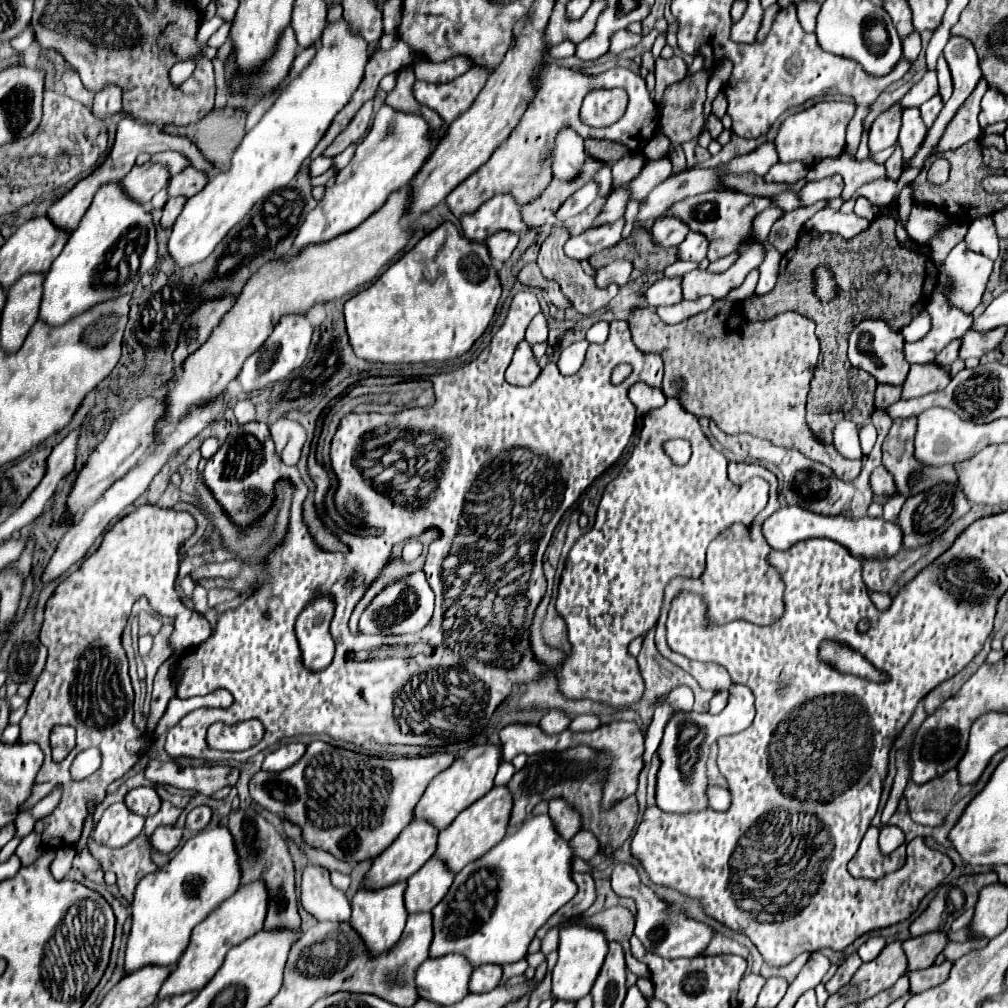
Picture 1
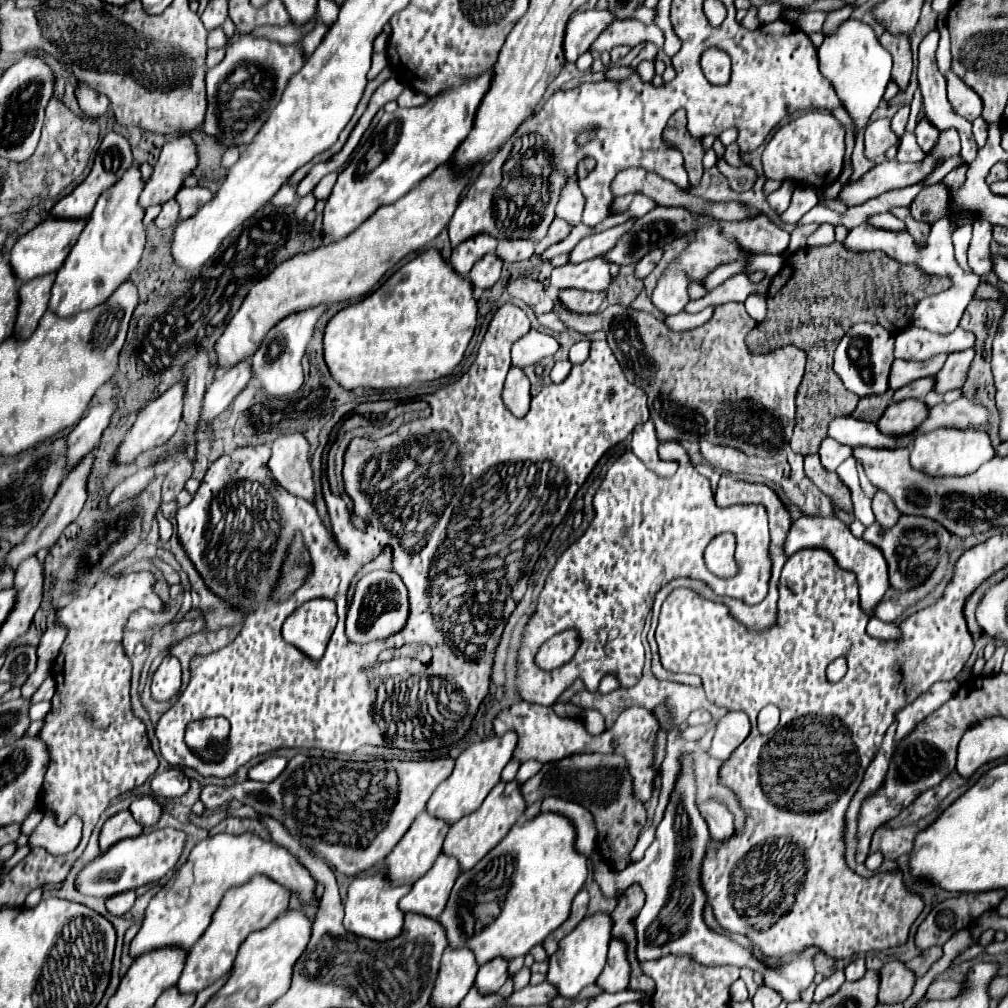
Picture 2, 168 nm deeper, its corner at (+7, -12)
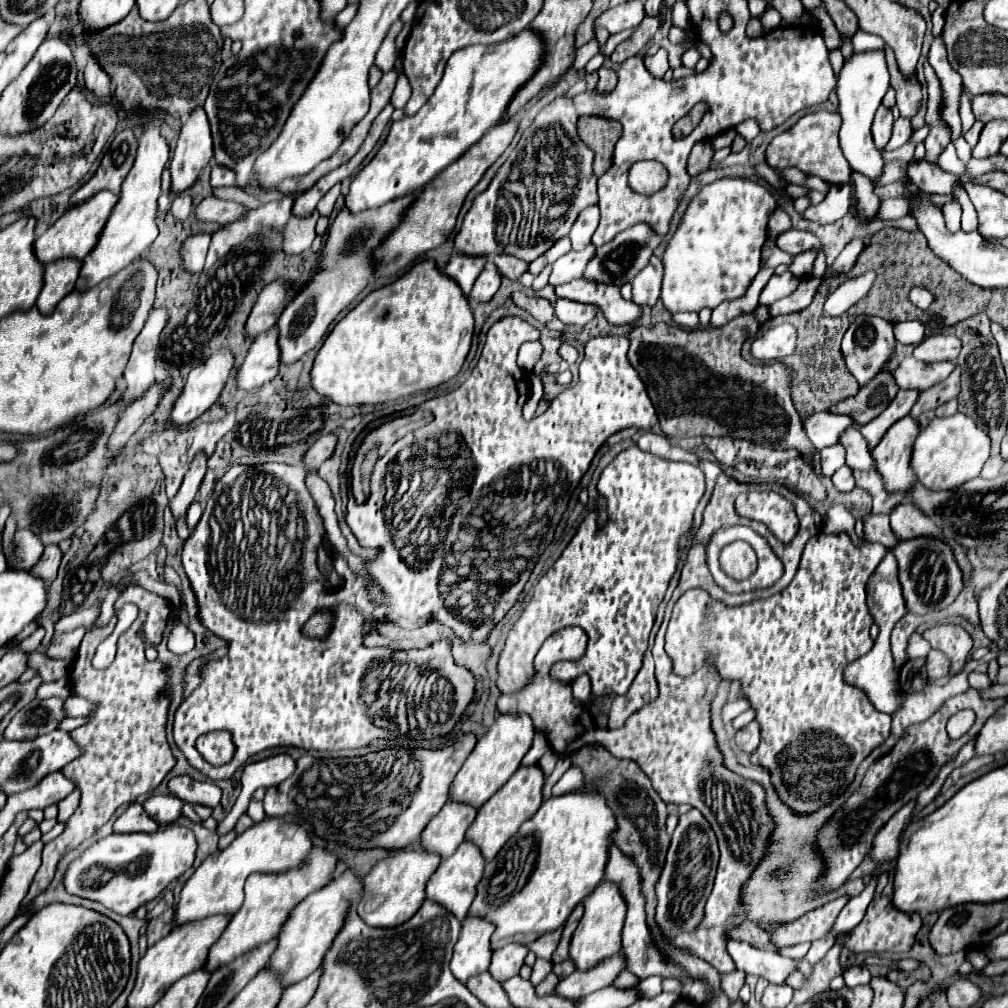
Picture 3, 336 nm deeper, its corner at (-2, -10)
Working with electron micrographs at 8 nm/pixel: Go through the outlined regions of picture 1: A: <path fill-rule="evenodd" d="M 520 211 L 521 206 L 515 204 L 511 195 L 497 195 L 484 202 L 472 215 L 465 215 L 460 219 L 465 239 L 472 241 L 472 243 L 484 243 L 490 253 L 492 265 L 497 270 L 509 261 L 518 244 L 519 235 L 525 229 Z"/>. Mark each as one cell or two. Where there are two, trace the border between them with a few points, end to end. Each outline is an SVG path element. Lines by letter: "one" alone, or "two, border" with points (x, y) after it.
A: two, border (518, 235), (501, 230), (489, 235), (482, 242)

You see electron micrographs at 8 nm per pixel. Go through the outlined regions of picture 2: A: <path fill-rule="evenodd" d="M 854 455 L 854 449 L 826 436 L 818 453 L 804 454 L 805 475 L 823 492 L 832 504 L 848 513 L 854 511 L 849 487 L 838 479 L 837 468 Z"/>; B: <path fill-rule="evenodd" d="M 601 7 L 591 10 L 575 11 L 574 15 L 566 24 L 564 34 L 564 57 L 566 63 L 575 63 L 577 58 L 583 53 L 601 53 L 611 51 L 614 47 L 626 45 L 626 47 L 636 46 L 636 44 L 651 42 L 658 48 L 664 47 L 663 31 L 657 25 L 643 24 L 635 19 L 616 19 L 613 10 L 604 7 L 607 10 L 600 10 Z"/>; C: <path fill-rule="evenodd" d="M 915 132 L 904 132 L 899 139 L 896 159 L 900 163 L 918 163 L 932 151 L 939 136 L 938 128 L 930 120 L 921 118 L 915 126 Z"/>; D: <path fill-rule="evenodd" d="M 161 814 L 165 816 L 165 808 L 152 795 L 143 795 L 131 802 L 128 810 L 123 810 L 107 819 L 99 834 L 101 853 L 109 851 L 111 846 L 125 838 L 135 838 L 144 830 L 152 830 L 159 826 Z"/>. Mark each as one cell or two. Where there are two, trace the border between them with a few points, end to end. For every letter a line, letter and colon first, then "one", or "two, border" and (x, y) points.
A: two, border (818, 453), (820, 464), (830, 471), (835, 471)
B: two, border (615, 19), (590, 44), (588, 52)
C: two, border (914, 132), (917, 145), (927, 153)
D: two, border (128, 809), (131, 815), (145, 829)

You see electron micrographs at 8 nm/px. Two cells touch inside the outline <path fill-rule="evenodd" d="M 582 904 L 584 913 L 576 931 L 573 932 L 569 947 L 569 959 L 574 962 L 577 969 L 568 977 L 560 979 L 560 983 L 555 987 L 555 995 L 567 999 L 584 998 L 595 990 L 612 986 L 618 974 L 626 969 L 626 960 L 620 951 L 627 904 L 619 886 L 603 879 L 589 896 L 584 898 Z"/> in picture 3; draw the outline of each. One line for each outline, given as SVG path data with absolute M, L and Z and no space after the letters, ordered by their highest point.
M605 879L595 886L582 904L584 913L571 938L569 959L574 962L577 969L589 970L597 966L600 961L605 961L606 958L613 957L621 951L622 927L627 915L627 904L619 886Z
M619 952L589 970L576 969L568 977L560 979L560 983L555 987L555 995L567 999L584 998L595 990L612 986L618 974L625 969L626 960Z

